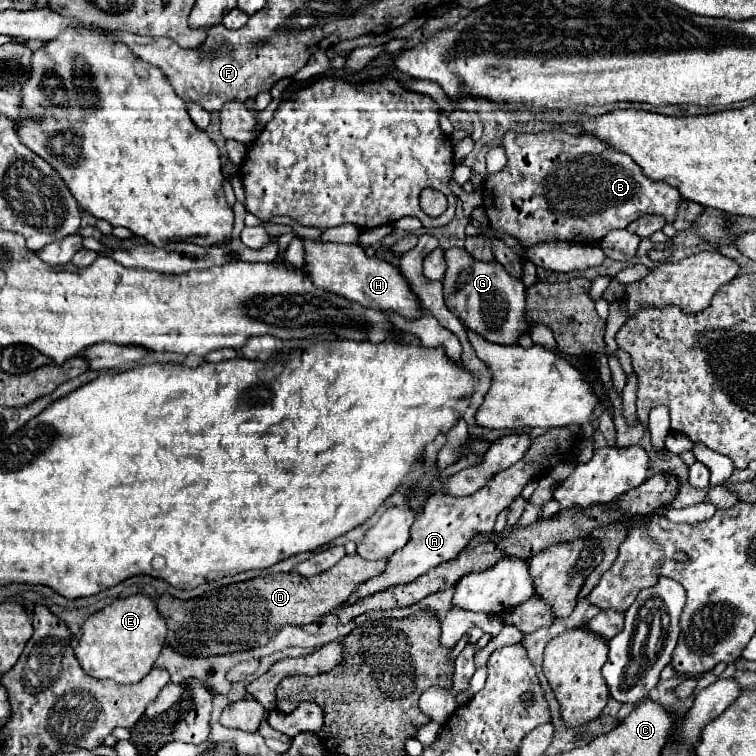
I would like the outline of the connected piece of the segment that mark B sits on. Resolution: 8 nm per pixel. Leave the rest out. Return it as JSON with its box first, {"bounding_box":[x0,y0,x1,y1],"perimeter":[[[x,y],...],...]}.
{"bounding_box":[484,131,682,247],"perimeter":[[[510,131],[502,137],[502,147],[506,149],[508,165],[484,181],[484,209],[494,229],[508,233],[524,247],[554,241],[596,243],[612,229],[626,229],[632,221],[646,213],[662,215],[670,225],[676,221],[676,213],[682,203],[680,191],[664,181],[648,179],[630,155],[608,147],[594,135],[570,135],[566,131]]]}

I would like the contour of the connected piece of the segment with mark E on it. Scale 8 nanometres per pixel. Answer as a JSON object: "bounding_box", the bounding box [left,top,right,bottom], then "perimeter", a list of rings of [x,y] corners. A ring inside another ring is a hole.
{"bounding_box":[72,595,166,685],"perimeter":[[[130,595],[126,599],[116,599],[112,605],[106,605],[104,609],[90,615],[80,627],[80,637],[78,635],[74,637],[72,647],[78,663],[88,675],[96,679],[112,679],[116,683],[128,685],[146,677],[146,673],[154,667],[156,657],[160,655],[164,643],[166,643],[166,621],[160,617],[154,601],[148,595]]]}

